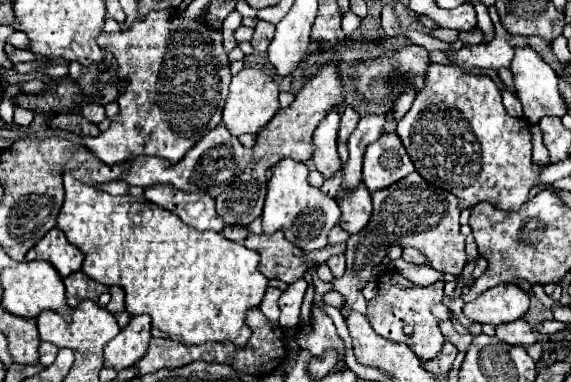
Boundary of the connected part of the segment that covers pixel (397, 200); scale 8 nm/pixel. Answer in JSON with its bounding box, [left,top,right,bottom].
[332,172,466,318]

